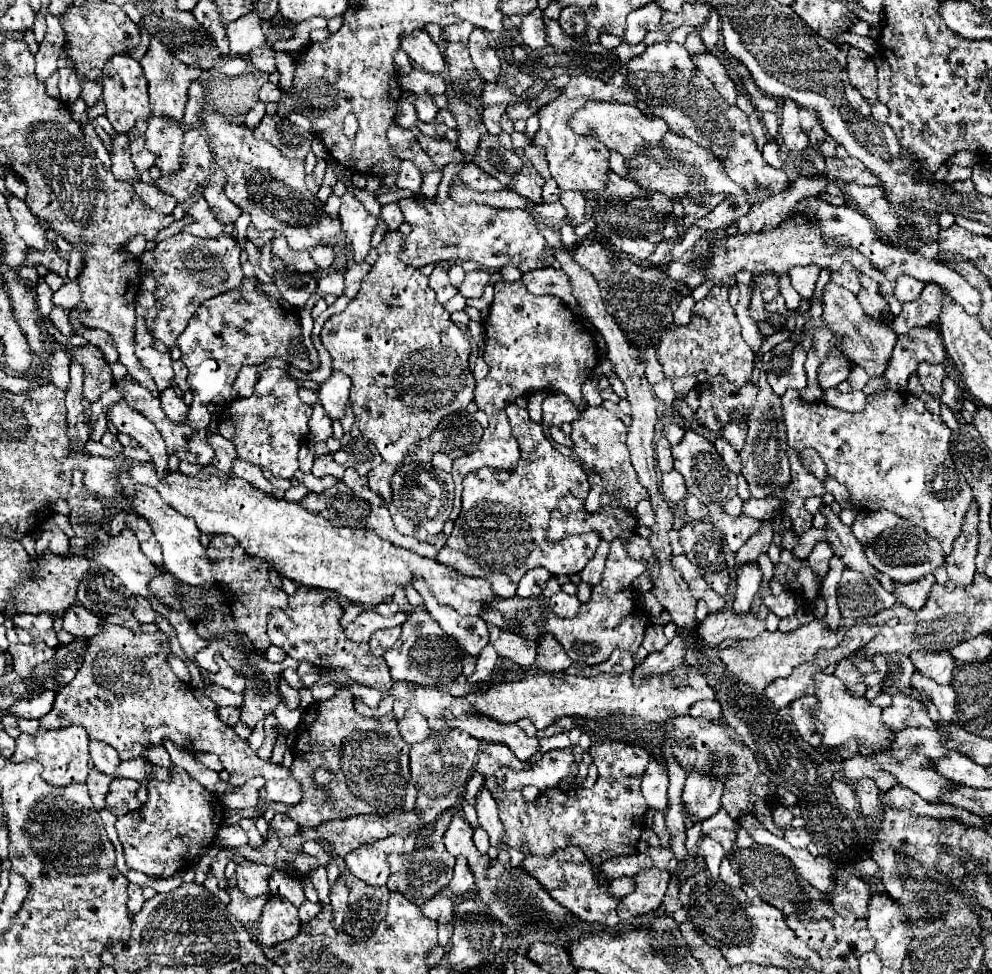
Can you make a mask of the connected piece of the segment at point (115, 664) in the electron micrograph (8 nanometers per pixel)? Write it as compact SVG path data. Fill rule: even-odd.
M102 621L102 627L106 627L102 635L88 639L86 659L76 677L56 693L52 711L40 719L44 729L82 725L92 739L112 745L124 761L140 757L146 745L160 745L162 739L170 739L192 753L216 753L230 773L232 785L244 785L258 775L264 779L282 779L288 775L282 763L260 759L248 741L222 723L218 707L204 707L186 683L178 683L176 673L168 665L172 649L166 633L136 635L126 627L106 621Z

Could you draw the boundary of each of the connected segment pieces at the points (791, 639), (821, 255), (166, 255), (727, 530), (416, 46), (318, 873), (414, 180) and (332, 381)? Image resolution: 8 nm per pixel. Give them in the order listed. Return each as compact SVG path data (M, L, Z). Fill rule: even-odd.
M816 619L810 625L804 625L804 627L796 629L794 633L788 633L788 635L780 633L780 631L774 631L774 633L762 631L752 641L740 641L740 649L736 649L736 647L722 649L718 653L718 657L724 663L724 673L728 677L734 677L734 681L738 681L738 683L752 685L758 691L764 691L774 679L788 677L794 667L814 659L818 649L824 649L824 647L826 649L834 649L836 645L840 645L852 623L856 623L856 621L842 619L842 627L836 633L830 631L822 621L816 621Z
M790 217L772 231L762 231L762 233L754 233L754 235L732 235L728 239L718 241L714 245L714 259L710 261L710 265L706 265L706 277L722 281L729 291L732 285L729 284L728 278L730 275L738 273L740 269L746 269L750 273L768 273L768 271L774 273L776 271L776 275L782 275L796 265L808 265L812 261L816 261L820 267L830 265L830 271L838 271L844 261L852 263L854 269L862 271L864 275L870 275L872 279L878 279L882 295L886 297L888 303L892 303L894 285L886 283L886 277L880 275L880 271L864 255L860 255L858 251L854 251L850 247L840 247L838 243L828 245L822 239L822 235L818 235L818 227L814 227L814 223L810 223L810 219L802 219L802 217Z
M176 233L164 239L154 249L154 267L150 275L156 279L154 297L160 305L156 321L152 323L154 339L162 341L168 349L176 347L176 339L188 327L192 313L206 301L220 293L240 287L244 273L240 269L240 243L230 233L220 233L212 239Z
M712 503L708 507L710 507L710 517L712 517L714 525L724 533L724 539L732 551L738 551L738 549L734 549L734 543L730 543L730 541L742 541L742 545L744 545L762 525L760 521L750 519L746 515L738 515L738 517L726 515L722 511L722 507L718 507L716 503Z
M418 29L410 33L402 41L402 51L424 71L428 73L442 73L446 69L446 59L440 47L430 39L426 29Z
M318 867L310 873L310 879L318 891L318 897L320 897L320 903L330 903L330 885L328 885L328 875L326 875L326 867Z
M402 161L400 165L400 173L398 173L398 179L396 179L396 187L398 189L408 189L408 191L418 191L422 185L422 175L420 171L414 167L414 163L406 163Z
M332 371L332 375L320 385L320 389L318 389L320 403L332 419L342 419L344 417L350 387L352 387L350 377L340 373L340 371Z

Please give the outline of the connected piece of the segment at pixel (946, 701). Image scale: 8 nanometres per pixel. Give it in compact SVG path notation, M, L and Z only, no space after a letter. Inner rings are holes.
M914 673L912 687L930 695L932 703L938 707L938 713L944 721L952 721L956 715L956 691L950 685L938 685L932 679L926 679L922 673Z

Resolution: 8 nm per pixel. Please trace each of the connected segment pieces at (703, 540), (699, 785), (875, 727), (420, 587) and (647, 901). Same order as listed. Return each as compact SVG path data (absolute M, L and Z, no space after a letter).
M694 521L680 529L684 555L706 571L706 579L720 595L728 593L730 573L722 551L722 535L710 521Z
M688 773L682 799L686 813L692 813L696 819L704 821L720 809L720 797L724 793L724 781L706 773Z
M822 671L814 673L814 695L818 699L818 705L814 711L810 711L810 715L824 723L824 735L822 735L824 747L838 747L838 745L844 745L848 739L856 739L856 741L866 739L872 749L872 755L886 751L886 745L894 737L894 731L890 731L882 723L880 707L870 705L870 701L864 697L860 699L852 697L838 677L826 675Z
M414 581L416 591L424 597L428 613L438 621L438 625L444 629L448 637L452 637L468 655L478 657L484 645L488 643L488 627L486 621L480 617L462 617L456 615L452 607L442 607L434 599L434 595L428 593L426 583Z
M644 869L638 873L638 887L634 893L622 897L618 905L618 917L622 921L648 915L656 911L666 895L666 887L670 881L668 871L658 871L658 869Z

